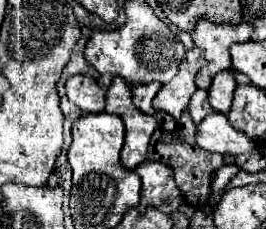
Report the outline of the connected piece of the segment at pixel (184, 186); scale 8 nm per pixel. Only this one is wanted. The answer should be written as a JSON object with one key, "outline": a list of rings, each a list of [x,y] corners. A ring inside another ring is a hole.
{"outline":[[[158,112],[156,120],[158,120],[158,126],[156,126],[152,140],[150,140],[148,160],[158,160],[158,162],[172,166],[176,184],[180,186],[184,200],[194,208],[204,206],[210,196],[210,182],[212,182],[214,172],[226,164],[224,156],[200,150],[200,146],[196,146],[196,124],[192,122],[188,112],[184,112],[180,116],[180,120],[174,120],[170,114]]]}

